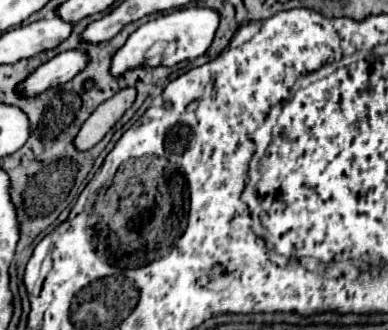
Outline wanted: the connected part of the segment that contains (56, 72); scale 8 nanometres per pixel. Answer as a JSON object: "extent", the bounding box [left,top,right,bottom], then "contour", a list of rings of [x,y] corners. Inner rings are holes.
{"extent":[18,48,90,96],"contour":[[[74,48],[56,54],[50,58],[46,64],[42,64],[36,72],[32,72],[20,86],[18,90],[26,96],[38,96],[40,92],[60,86],[68,80],[72,80],[78,72],[82,72],[90,62],[90,56],[84,48]]]}

